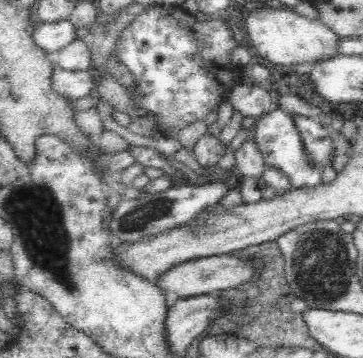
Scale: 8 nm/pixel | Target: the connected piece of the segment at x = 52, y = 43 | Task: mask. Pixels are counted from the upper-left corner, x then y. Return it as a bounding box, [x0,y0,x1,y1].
[32,20,76,56]

